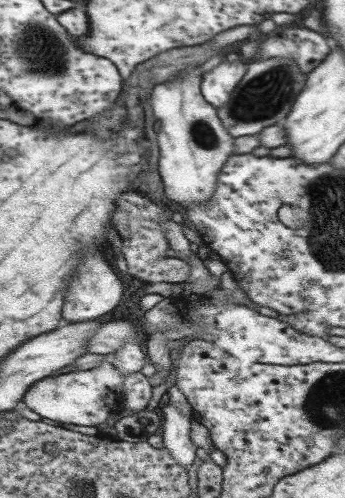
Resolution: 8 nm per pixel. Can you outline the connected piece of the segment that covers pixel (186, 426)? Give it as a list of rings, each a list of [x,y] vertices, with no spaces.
[[[168,404],[161,411],[165,414],[163,436],[166,447],[172,450],[176,460],[188,469],[194,469],[198,464],[198,444],[192,440],[192,425],[194,419],[184,415],[182,410]]]

